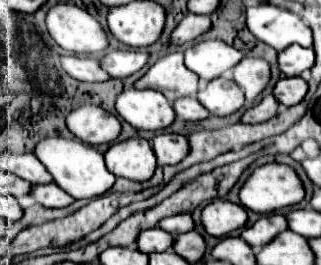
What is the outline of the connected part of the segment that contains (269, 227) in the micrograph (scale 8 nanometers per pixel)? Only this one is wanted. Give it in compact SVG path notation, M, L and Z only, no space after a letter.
M265 214L261 216L253 226L243 228L241 238L253 248L263 248L265 244L269 244L269 240L273 240L273 236L277 236L277 232L287 230L287 216L283 214Z

